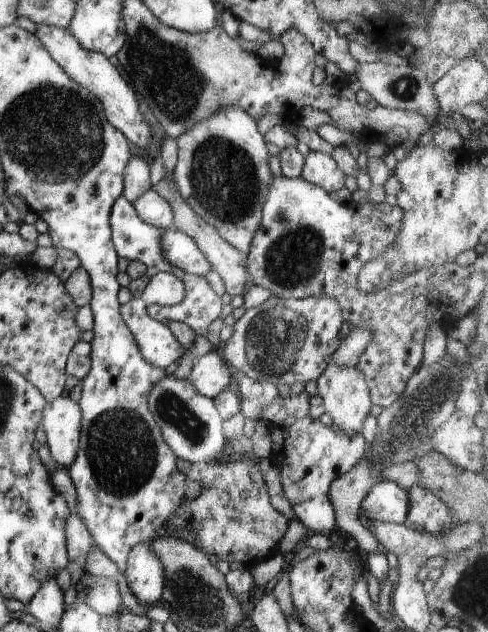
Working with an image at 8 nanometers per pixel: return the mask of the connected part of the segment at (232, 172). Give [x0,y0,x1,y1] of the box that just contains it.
[173,106,272,254]

